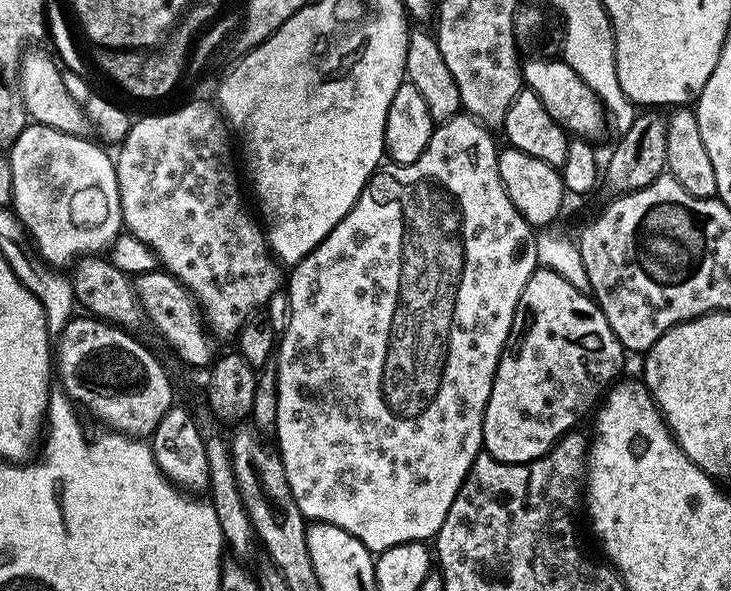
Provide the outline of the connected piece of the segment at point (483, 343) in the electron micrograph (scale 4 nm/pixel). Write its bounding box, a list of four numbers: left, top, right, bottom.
[275,114,538,554]

